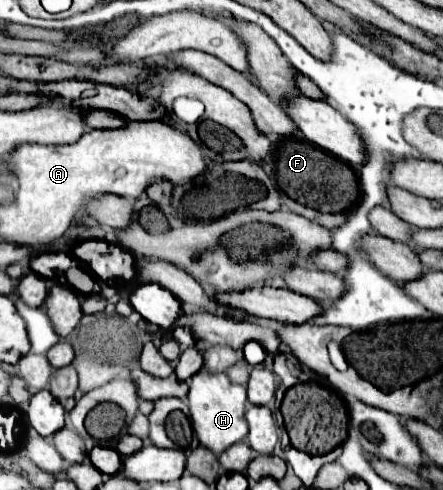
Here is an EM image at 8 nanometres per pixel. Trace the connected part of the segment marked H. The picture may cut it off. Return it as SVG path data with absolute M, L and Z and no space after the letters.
M197 372L189 380L189 394L187 394L187 406L189 416L193 424L193 432L197 434L201 446L209 448L213 454L225 452L235 442L241 442L247 436L247 422L245 422L245 410L247 410L247 384L231 384L227 380L227 374L209 374L209 372Z

